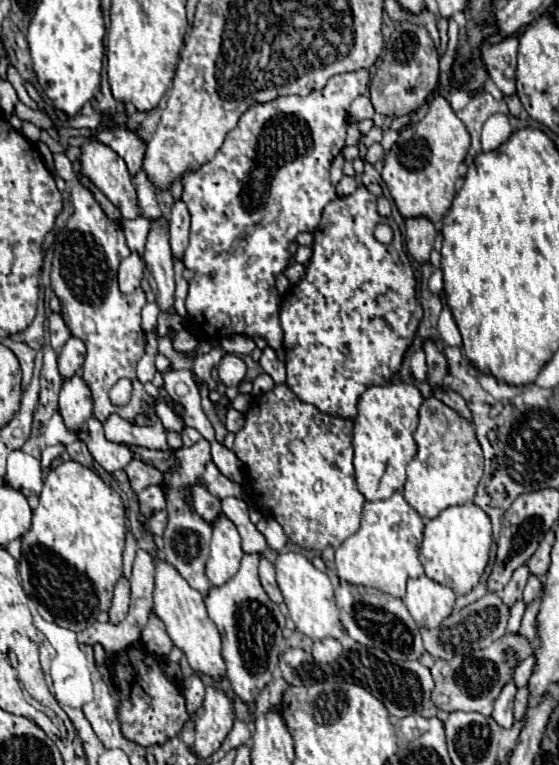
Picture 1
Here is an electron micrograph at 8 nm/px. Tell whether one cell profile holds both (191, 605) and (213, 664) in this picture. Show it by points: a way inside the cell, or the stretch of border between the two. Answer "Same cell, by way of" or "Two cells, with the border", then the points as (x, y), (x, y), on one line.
Same cell, by way of (202, 658)

